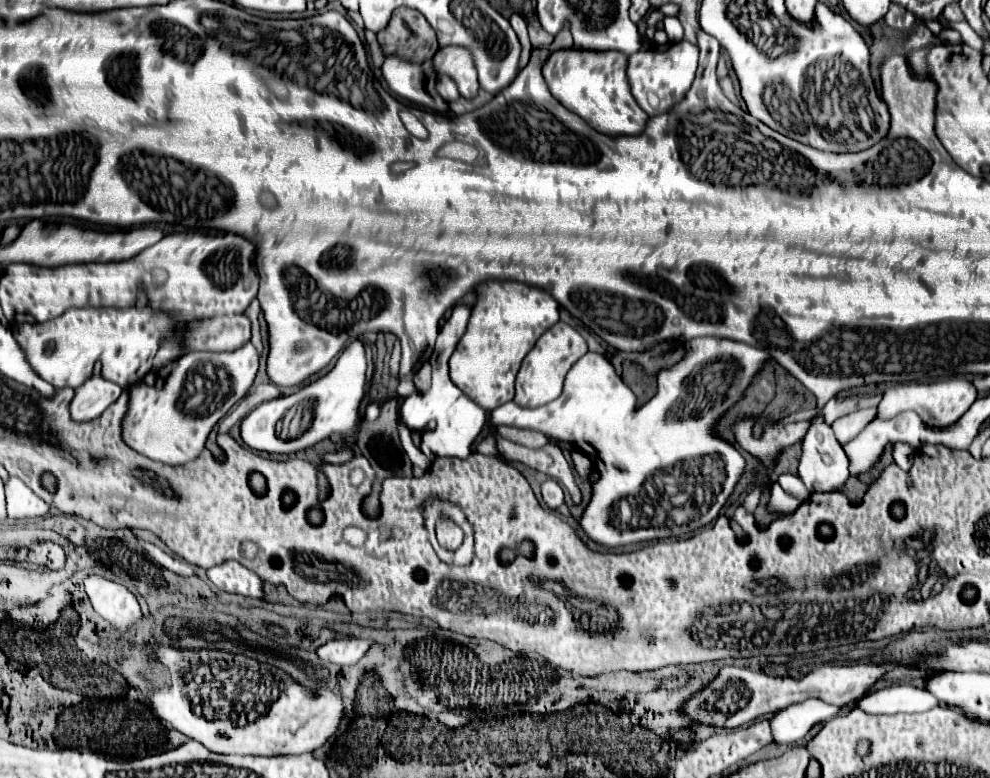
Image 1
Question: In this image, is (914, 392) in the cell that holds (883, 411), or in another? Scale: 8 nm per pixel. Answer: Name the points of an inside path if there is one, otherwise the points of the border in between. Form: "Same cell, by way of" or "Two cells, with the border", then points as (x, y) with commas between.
Same cell, by way of (898, 403)

